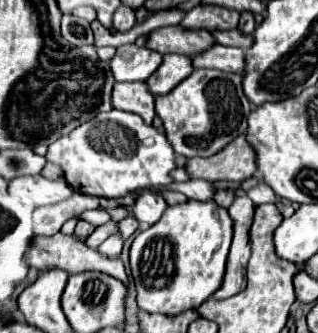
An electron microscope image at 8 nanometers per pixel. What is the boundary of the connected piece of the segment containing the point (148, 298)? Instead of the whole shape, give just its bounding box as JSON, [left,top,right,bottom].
[129,200,233,316]

